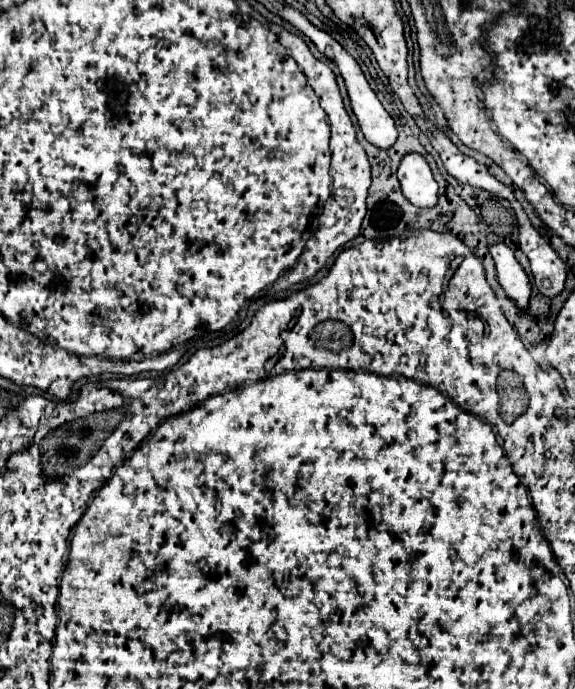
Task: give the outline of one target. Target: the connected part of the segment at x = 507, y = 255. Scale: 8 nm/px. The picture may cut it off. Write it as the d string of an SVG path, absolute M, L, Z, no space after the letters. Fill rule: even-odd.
M499 242L499 244L491 244L489 252L495 260L499 284L503 286L507 296L511 300L515 300L515 304L519 308L527 308L531 286L529 286L529 278L527 278L525 270L521 268L517 258L513 256L513 250L507 244Z

